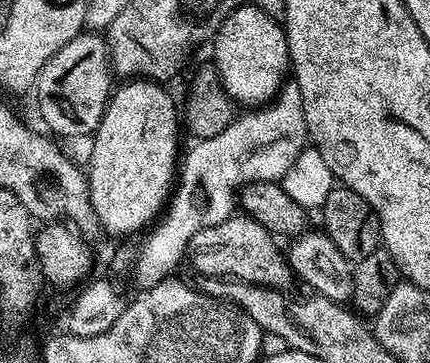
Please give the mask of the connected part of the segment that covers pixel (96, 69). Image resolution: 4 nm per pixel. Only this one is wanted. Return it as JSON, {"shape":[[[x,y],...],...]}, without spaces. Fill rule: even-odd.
{"shape":[[[89,30],[82,31],[81,35],[71,38],[71,42],[63,46],[63,50],[54,54],[37,76],[35,93],[37,92],[37,108],[41,111],[42,122],[54,132],[54,137],[92,137],[114,91],[113,80],[115,81],[115,73],[109,63],[106,37]]]}

